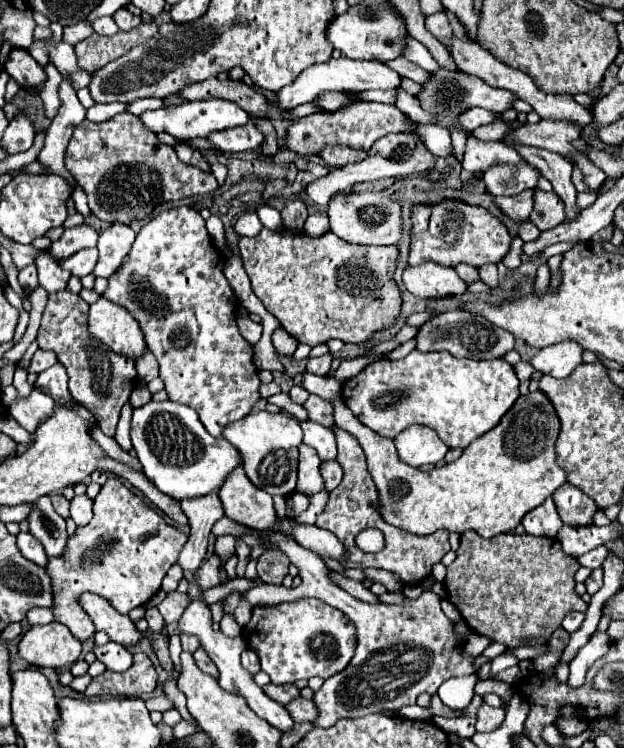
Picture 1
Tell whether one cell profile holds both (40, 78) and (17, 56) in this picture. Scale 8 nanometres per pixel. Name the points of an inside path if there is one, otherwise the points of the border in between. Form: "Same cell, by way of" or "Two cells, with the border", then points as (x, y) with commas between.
Same cell, by way of (27, 58)

